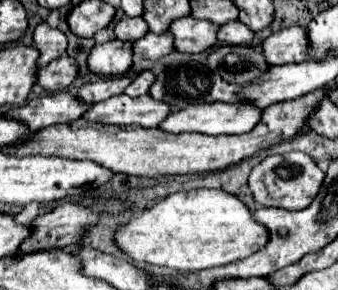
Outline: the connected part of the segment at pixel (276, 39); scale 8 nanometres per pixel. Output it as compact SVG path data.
M300 26L274 32L260 46L270 66L298 64L308 60L306 58L306 30Z

